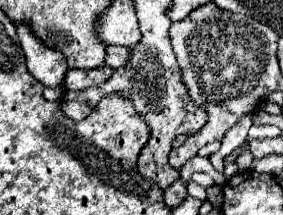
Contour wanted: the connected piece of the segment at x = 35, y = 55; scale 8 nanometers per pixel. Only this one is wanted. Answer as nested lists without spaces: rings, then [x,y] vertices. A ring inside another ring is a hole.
[[[21,24],[17,26],[17,36],[27,58],[27,70],[47,88],[63,88],[63,78],[67,68],[65,56],[57,50],[43,46],[33,34],[31,28]]]

